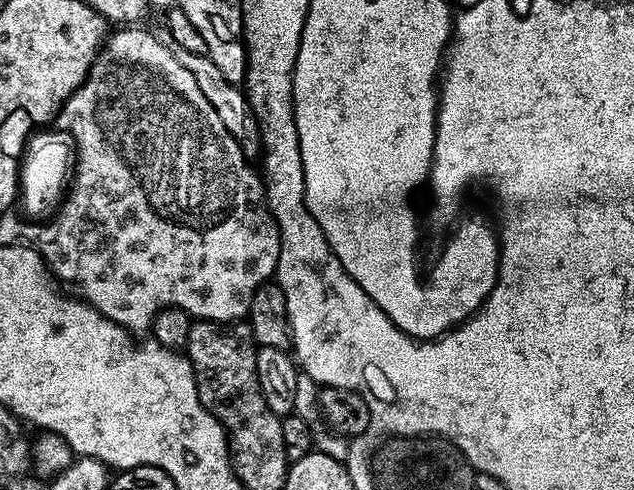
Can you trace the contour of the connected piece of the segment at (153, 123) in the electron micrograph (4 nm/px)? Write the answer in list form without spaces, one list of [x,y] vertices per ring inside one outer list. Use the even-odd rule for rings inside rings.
[[[118,28],[107,37],[98,58],[92,64],[89,76],[82,82],[82,87],[73,94],[60,111],[65,129],[74,138],[76,161],[72,166],[72,184],[65,195],[61,209],[54,214],[49,224],[39,225],[34,234],[33,245],[42,256],[51,274],[59,283],[67,282],[74,286],[73,293],[94,306],[108,320],[120,324],[125,330],[149,331],[154,324],[154,317],[160,308],[173,307],[190,315],[191,319],[204,322],[233,324],[245,319],[257,290],[275,277],[280,256],[280,232],[266,202],[264,182],[256,173],[251,163],[244,156],[240,144],[232,140],[228,128],[224,128],[220,116],[216,116],[212,104],[204,97],[204,92],[196,84],[196,76],[176,60],[173,49],[165,41],[153,38],[142,28]]]

